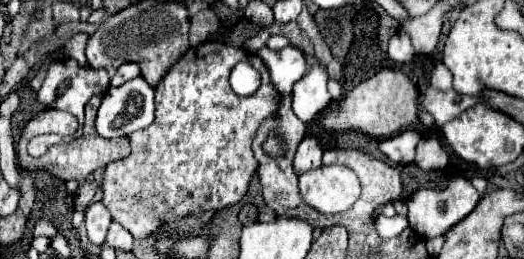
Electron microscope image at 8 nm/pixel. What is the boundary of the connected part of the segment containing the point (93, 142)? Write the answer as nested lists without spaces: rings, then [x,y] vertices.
[[[95,95],[87,107],[85,107],[85,127],[83,127],[83,135],[71,143],[59,143],[55,147],[51,147],[43,157],[39,159],[33,159],[29,153],[27,153],[27,143],[31,137],[35,135],[43,135],[43,133],[51,133],[51,117],[49,117],[49,111],[41,111],[35,119],[31,119],[27,123],[27,127],[23,129],[21,133],[21,139],[19,139],[19,165],[23,169],[29,169],[29,171],[37,171],[37,169],[45,169],[49,173],[53,173],[55,177],[63,179],[63,181],[69,181],[69,179],[75,179],[75,181],[85,181],[87,175],[91,175],[95,169],[99,167],[105,167],[107,163],[111,161],[117,161],[117,159],[125,159],[129,155],[129,139],[127,137],[121,137],[121,139],[103,139],[97,135],[95,131],[95,115],[97,115],[97,107],[101,103],[101,95]]]

